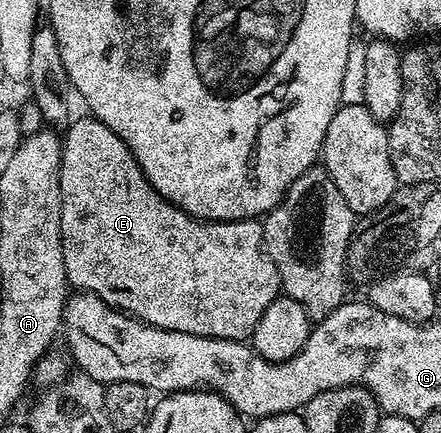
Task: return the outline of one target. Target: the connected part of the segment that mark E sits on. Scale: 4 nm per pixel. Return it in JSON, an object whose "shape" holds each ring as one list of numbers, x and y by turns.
{"shape":[[93,117,85,118,78,120,75,118,65,128,65,130,67,129,66,135,61,136,60,201,62,204,60,205,60,237,62,238,67,284,78,291,87,291,90,295,100,297,108,306,115,307,117,311,122,311,125,315,139,319,141,323,147,323,165,331,192,333,200,337,216,337,217,339,249,340,254,334,260,317,264,317,264,309,268,309,271,301,279,298,280,295,278,270,273,261,267,259,264,254,261,222,258,219,241,219,240,221,211,223,195,219,193,215,186,214,182,208,170,203,160,193,156,193,156,189,150,184,148,177,144,177,136,157,132,157,128,145,124,145,124,141,120,141,120,137,116,137,116,133,112,133,112,129,108,129,108,125,104,125,100,120]]}

